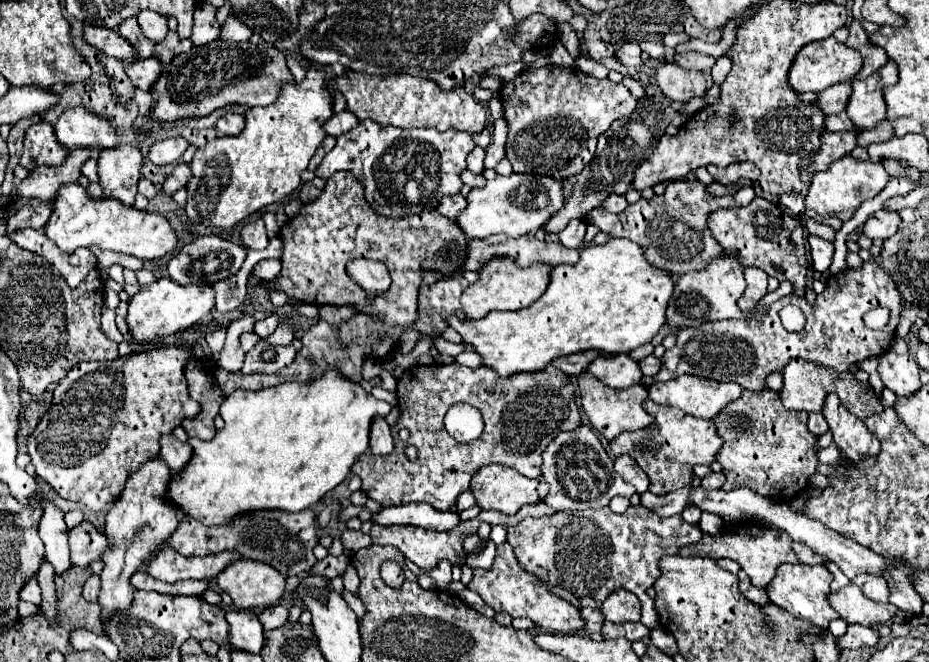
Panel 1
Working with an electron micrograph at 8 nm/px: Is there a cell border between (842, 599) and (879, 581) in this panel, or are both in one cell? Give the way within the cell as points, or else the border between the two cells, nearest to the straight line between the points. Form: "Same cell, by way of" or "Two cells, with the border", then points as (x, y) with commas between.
Two cells, with the border (853, 581), (853, 584), (856, 584), (863, 591), (863, 594), (867, 598), (870, 598), (872, 601), (890, 601)

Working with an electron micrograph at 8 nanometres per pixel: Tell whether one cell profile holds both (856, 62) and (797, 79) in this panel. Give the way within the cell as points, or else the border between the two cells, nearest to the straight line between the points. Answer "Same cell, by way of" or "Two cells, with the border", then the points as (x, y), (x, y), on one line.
Same cell, by way of (831, 76)

